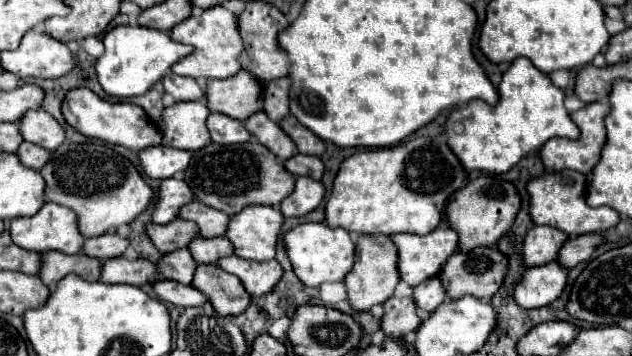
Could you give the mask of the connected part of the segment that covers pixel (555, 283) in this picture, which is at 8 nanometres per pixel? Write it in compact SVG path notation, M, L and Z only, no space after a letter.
M555 261L541 267L531 267L517 283L513 299L523 309L539 309L553 303L563 293L565 283L567 269L563 269Z

